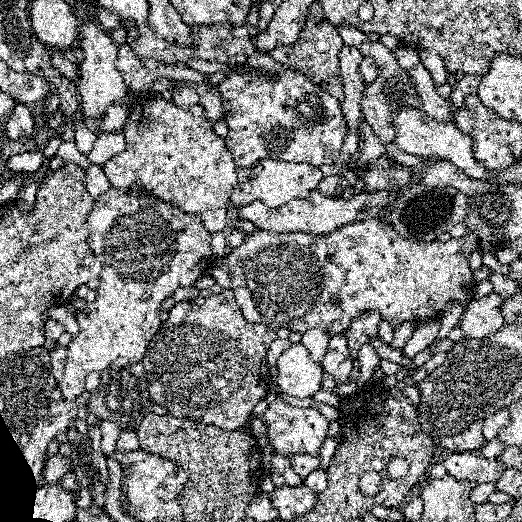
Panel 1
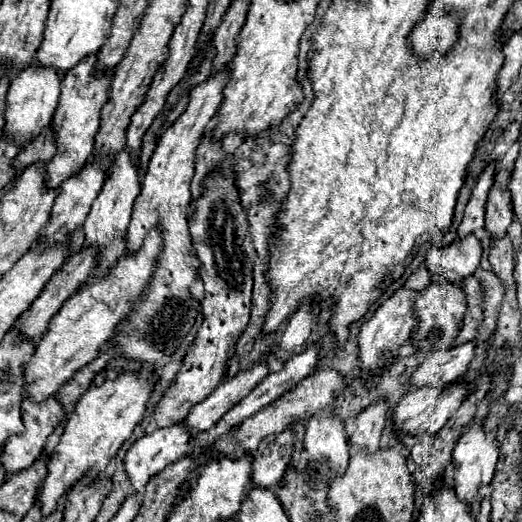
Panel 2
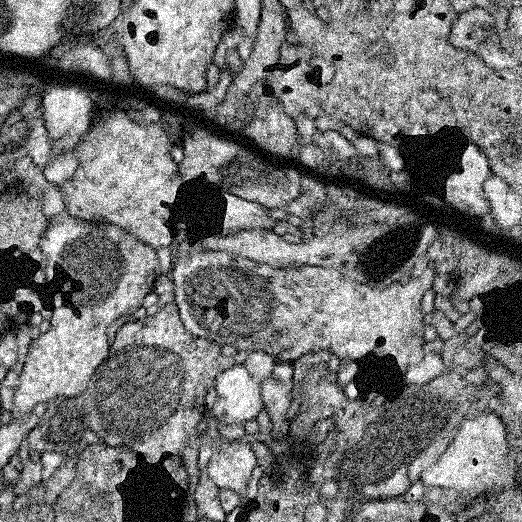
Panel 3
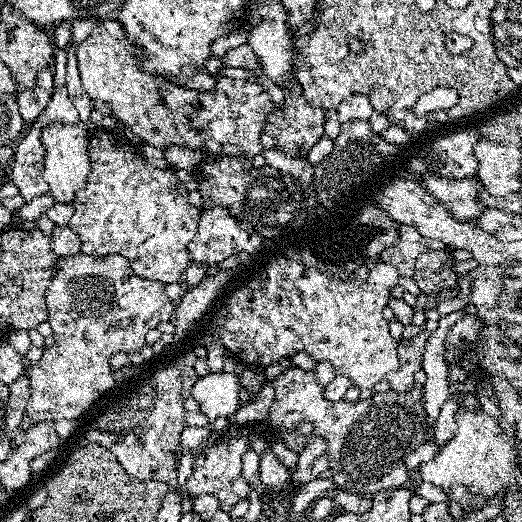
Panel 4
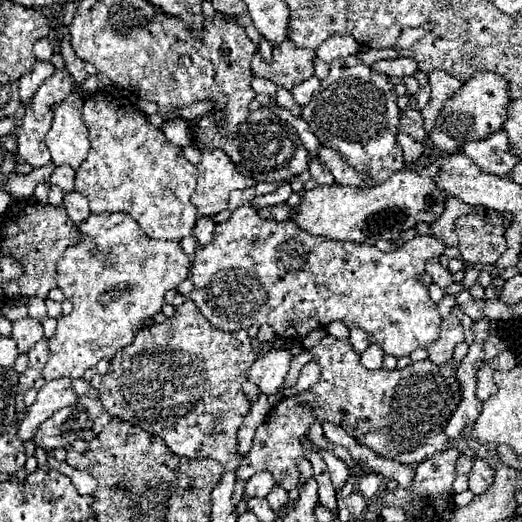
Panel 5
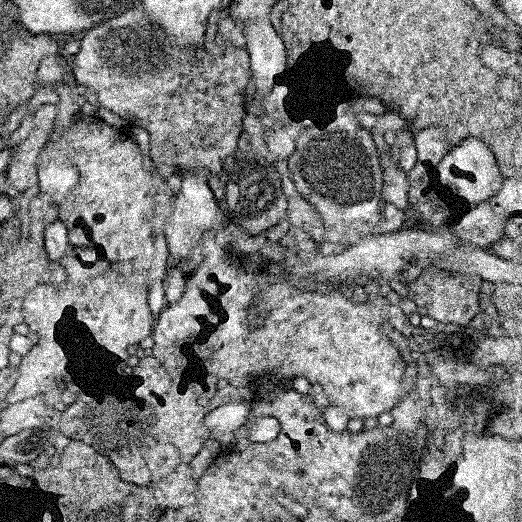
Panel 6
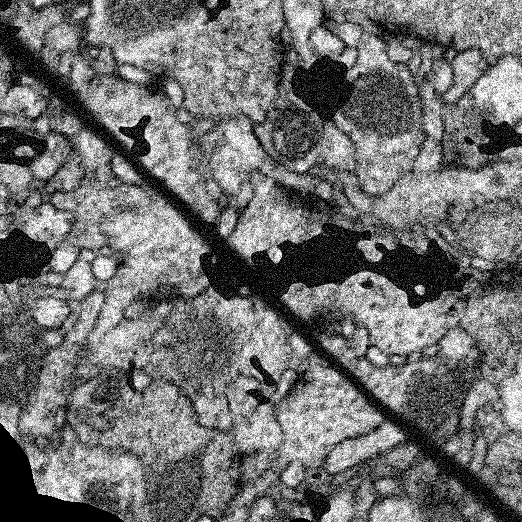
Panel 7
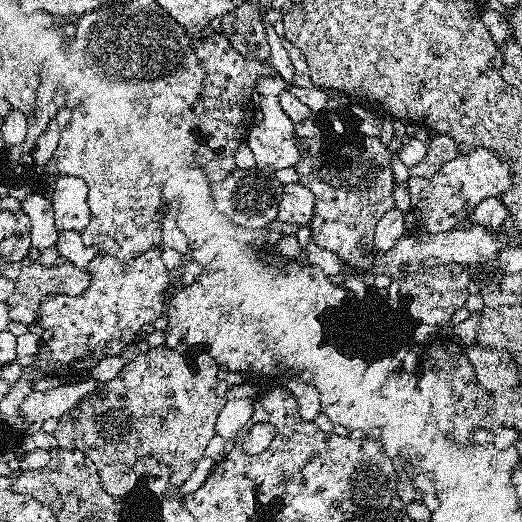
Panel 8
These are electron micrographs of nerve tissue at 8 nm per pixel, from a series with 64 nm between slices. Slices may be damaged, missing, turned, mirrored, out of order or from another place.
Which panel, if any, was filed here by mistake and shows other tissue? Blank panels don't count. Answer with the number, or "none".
2

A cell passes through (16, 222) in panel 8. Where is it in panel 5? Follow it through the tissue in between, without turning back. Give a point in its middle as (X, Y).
(2, 202)

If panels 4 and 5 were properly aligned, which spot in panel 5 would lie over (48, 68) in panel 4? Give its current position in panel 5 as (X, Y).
(43, 48)

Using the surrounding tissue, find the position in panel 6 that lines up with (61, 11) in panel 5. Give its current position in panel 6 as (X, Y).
(68, 39)

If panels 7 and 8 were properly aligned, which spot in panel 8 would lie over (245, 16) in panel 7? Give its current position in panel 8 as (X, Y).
(218, 81)

